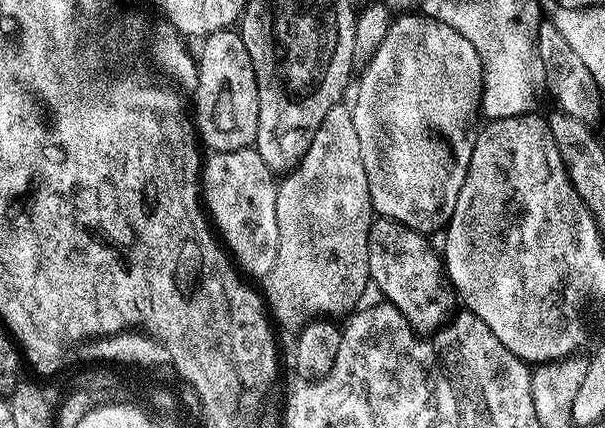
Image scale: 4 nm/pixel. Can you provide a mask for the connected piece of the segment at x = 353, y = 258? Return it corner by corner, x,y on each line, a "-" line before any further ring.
340,103
324,114
324,122
320,122
308,150
278,184
276,262
264,276
264,300
269,315
282,324
301,326
313,318
339,318
353,313
358,308
360,294
364,294
364,286
372,283
368,266
368,234
375,219
372,198
368,194
368,174
364,174
364,162
360,158
360,138
356,138
354,114
345,103

